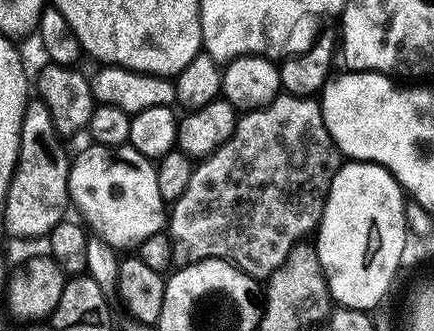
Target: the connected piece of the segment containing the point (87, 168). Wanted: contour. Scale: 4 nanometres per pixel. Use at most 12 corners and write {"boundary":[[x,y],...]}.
{"boundary":[[92,143],[67,168],[90,234],[138,248],[169,223],[155,163]]}

